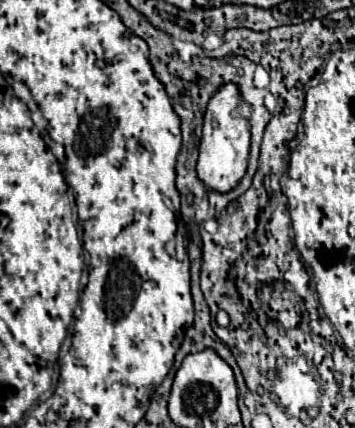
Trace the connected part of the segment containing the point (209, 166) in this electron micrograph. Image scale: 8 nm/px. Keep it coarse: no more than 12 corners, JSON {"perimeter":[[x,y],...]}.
{"perimeter":[[237,84],[211,96],[197,174],[229,192],[247,170],[251,124]]}

